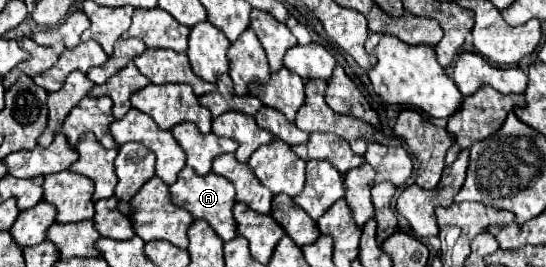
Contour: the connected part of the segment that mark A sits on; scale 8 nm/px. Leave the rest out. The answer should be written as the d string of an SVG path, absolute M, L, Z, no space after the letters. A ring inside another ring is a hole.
M183 167L177 181L169 187L171 189L171 199L175 205L191 211L195 219L207 219L209 225L215 229L215 233L223 239L229 241L237 235L235 227L237 221L233 217L233 205L235 205L235 187L229 179L219 177L217 173L207 173L207 175L197 175L191 167Z

